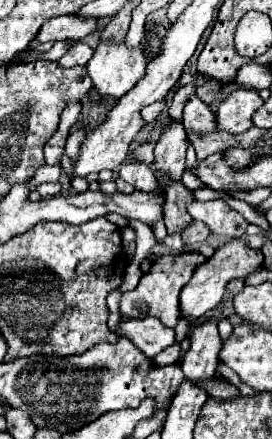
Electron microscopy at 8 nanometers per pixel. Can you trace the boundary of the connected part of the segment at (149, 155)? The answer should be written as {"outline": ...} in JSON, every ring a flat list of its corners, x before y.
{"outline":[[152,142,140,144,138,150,136,150,136,158,138,158,138,162,144,162,144,164,152,166,154,164,154,144]]}

